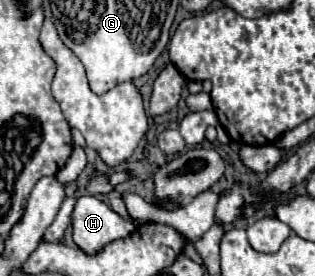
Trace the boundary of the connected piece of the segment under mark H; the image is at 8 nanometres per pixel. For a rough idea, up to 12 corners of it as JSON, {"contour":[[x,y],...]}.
{"contour":[[85,195],[73,209],[73,241],[87,255],[135,225]]}

